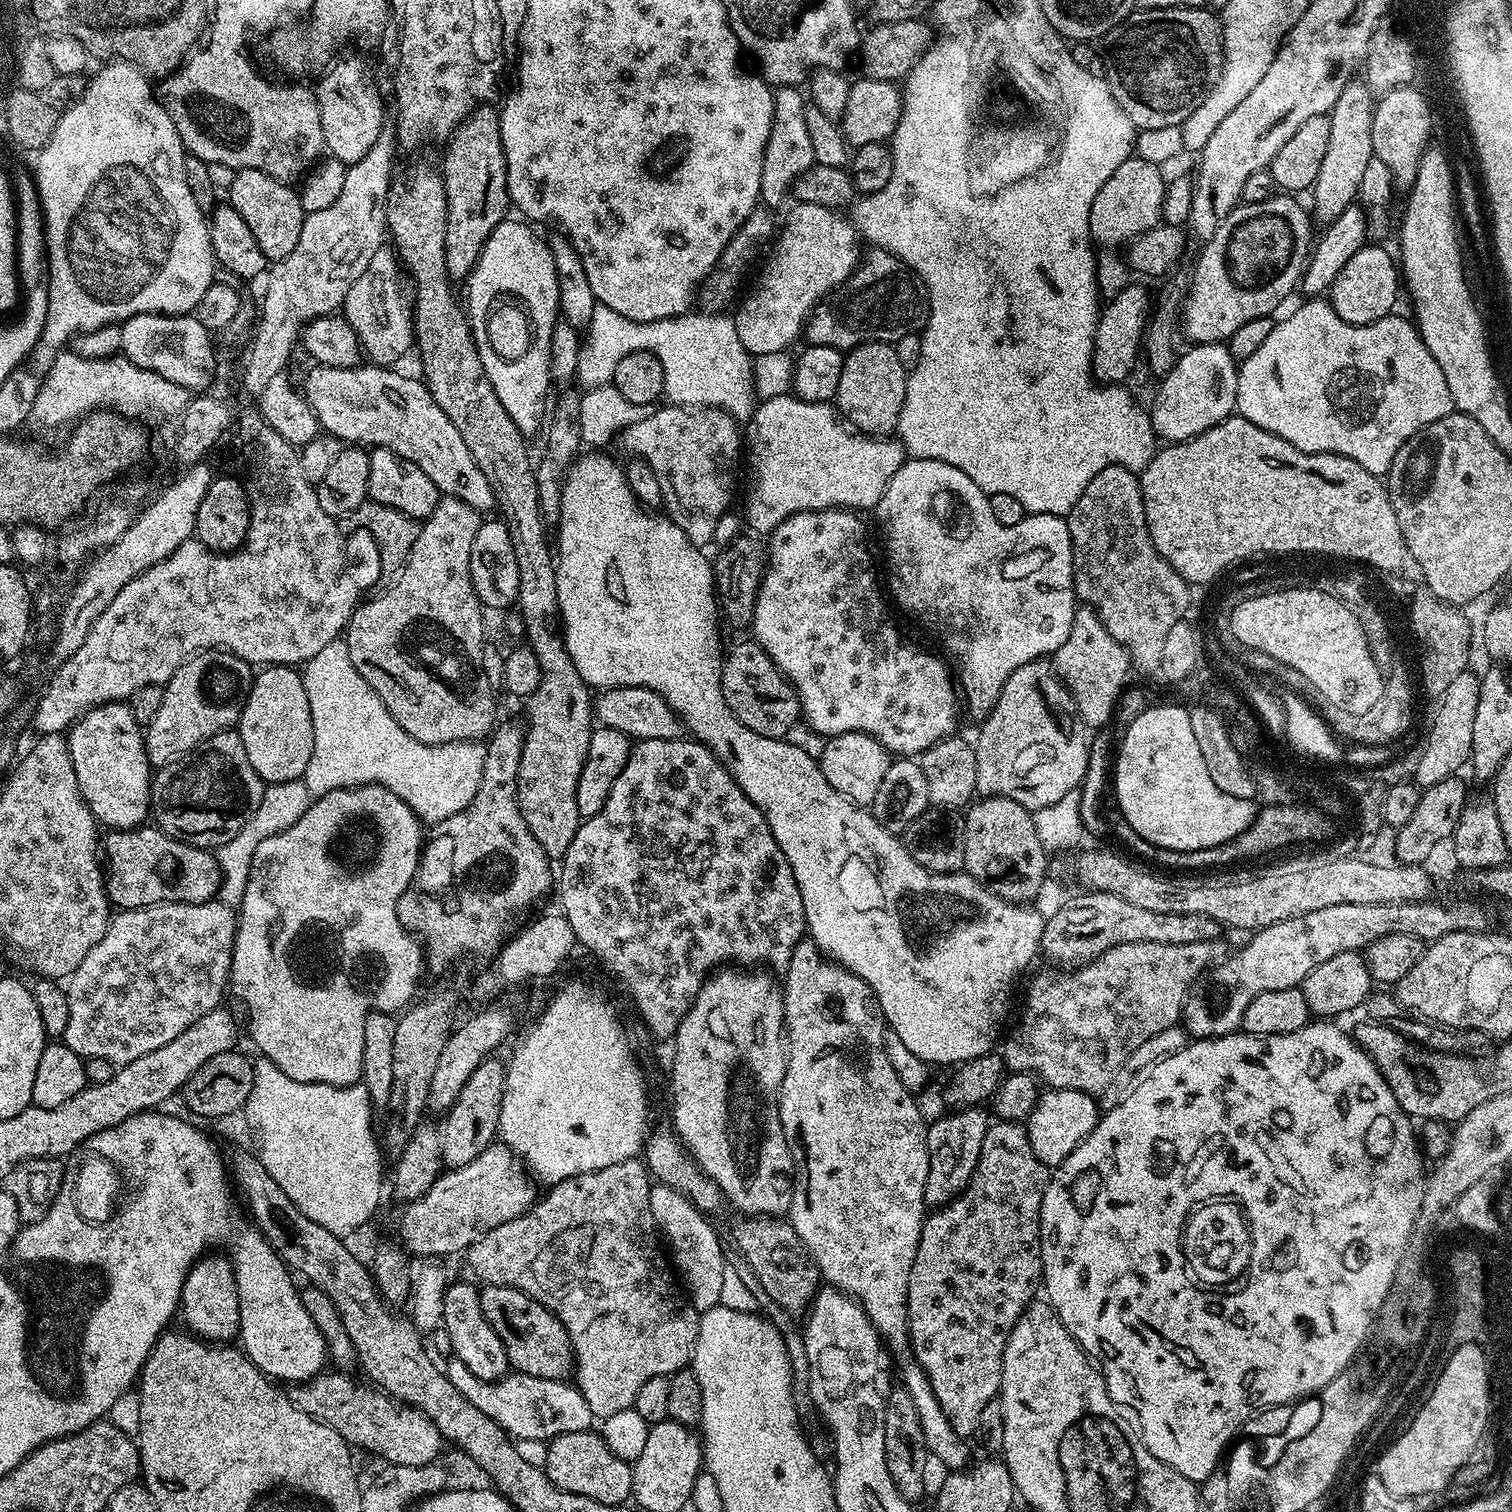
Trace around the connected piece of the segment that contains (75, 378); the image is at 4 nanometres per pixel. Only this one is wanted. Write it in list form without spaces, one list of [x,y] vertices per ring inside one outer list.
[[[65,350],[57,354],[40,382],[31,419],[37,420],[44,428],[60,428],[97,410],[117,410],[126,418],[136,418],[140,413],[144,416],[175,417],[183,413],[189,403],[190,392],[187,389],[158,373],[140,369],[123,354],[91,360],[80,357],[73,350]]]

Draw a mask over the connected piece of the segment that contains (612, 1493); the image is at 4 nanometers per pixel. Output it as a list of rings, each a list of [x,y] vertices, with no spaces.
[[[596,1430],[562,1433],[552,1438],[543,1469],[562,1490],[594,1498],[594,1502],[623,1504],[632,1496],[632,1464],[614,1454]]]

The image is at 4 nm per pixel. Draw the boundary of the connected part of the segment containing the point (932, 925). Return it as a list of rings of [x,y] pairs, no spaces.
[[[587,454],[579,457],[579,464],[580,468],[569,467],[564,478],[558,525],[560,552],[558,548],[556,593],[558,594],[564,645],[568,647],[570,658],[585,684],[596,690],[638,687],[654,690],[675,710],[687,731],[716,755],[721,764],[728,769],[728,773],[738,782],[740,789],[750,798],[750,802],[754,802],[754,806],[762,810],[782,854],[786,854],[786,862],[790,862],[794,870],[794,878],[798,882],[798,890],[802,894],[804,923],[812,943],[827,959],[839,964],[841,968],[847,968],[849,972],[864,980],[871,995],[875,996],[880,1004],[880,1011],[887,1027],[894,1034],[898,1034],[898,1038],[902,1038],[902,1046],[906,1046],[909,1057],[922,1058],[929,1066],[935,1066],[935,1064],[959,1066],[966,1060],[973,1060],[993,1051],[992,1031],[996,1028],[996,1015],[1003,1010],[1004,1003],[1007,1002],[1008,995],[1012,992],[1012,983],[1015,982],[1016,975],[1035,958],[1036,951],[1037,954],[1041,951],[1045,917],[1043,915],[1040,917],[1032,906],[1012,904],[1008,900],[1003,900],[1001,896],[995,896],[991,890],[985,888],[963,870],[931,872],[918,866],[918,862],[914,862],[912,855],[904,849],[903,839],[897,833],[886,831],[876,821],[871,811],[865,810],[859,804],[852,804],[845,796],[837,794],[834,786],[826,782],[817,757],[813,753],[811,756],[806,749],[791,744],[791,739],[766,738],[762,734],[754,734],[750,726],[742,726],[742,722],[738,722],[730,706],[726,706],[720,685],[722,612],[718,607],[716,577],[710,560],[700,553],[703,551],[697,545],[692,544],[690,538],[686,538],[686,534],[682,534],[679,526],[669,520],[667,515],[657,514],[655,511],[645,510],[642,507],[640,501],[632,495],[625,469],[621,465],[619,468],[608,456],[587,456]]]

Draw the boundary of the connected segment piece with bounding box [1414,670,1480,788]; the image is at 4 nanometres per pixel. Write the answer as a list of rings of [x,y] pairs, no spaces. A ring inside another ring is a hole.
[[[1465,670],[1443,687],[1440,704],[1434,714],[1426,744],[1419,751],[1415,783],[1425,788],[1444,781],[1446,777],[1457,775],[1461,766],[1469,761],[1472,752],[1475,711],[1480,697],[1480,679],[1472,671]]]

